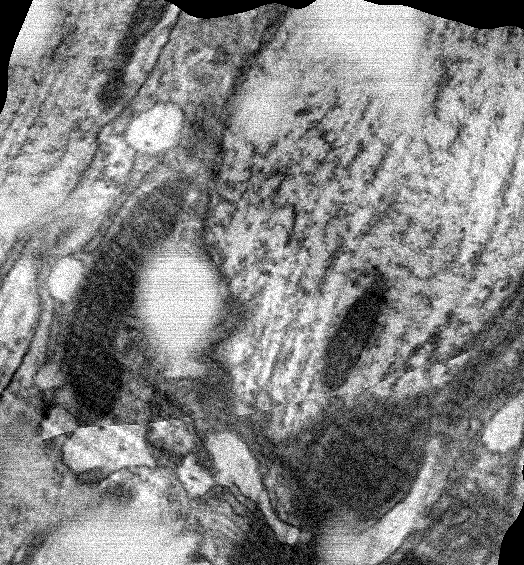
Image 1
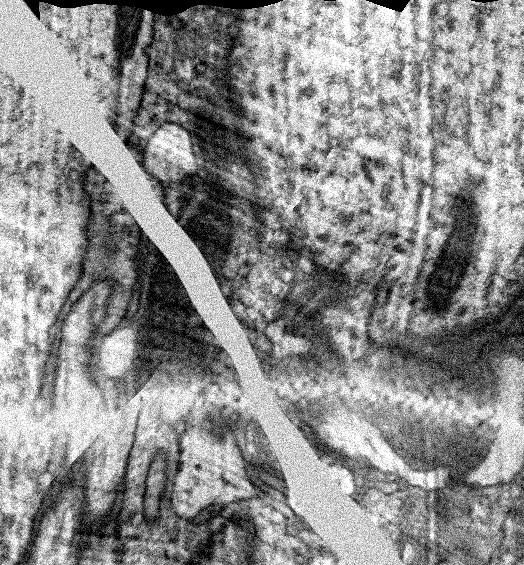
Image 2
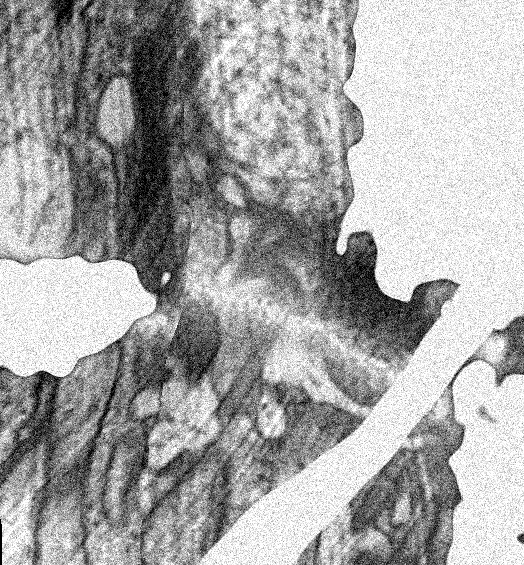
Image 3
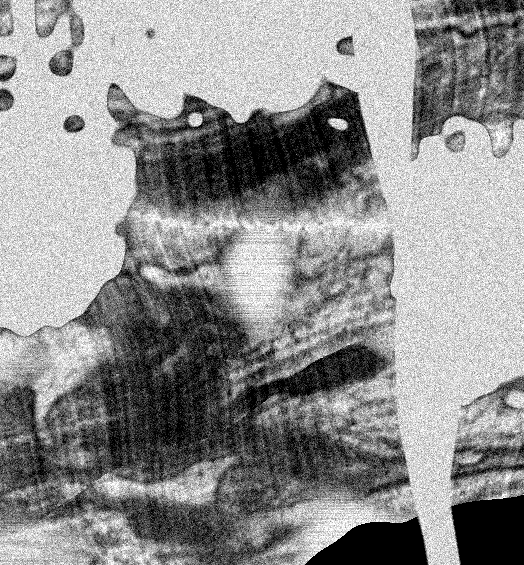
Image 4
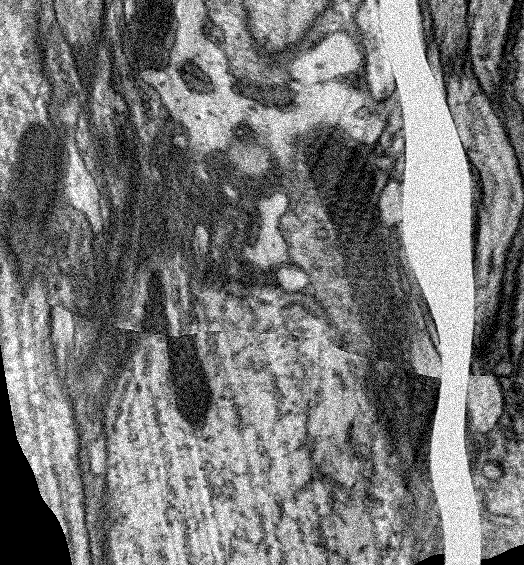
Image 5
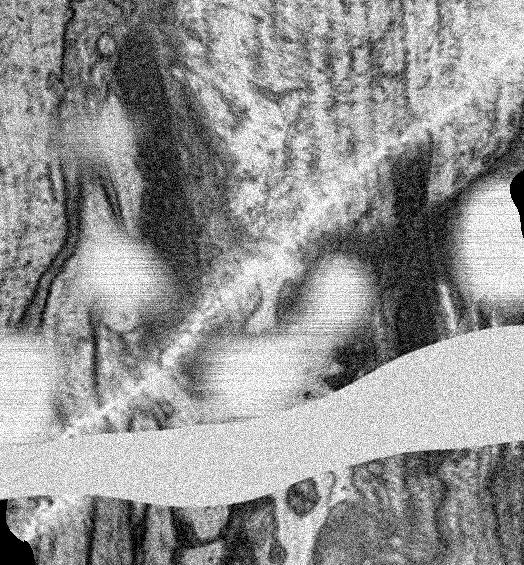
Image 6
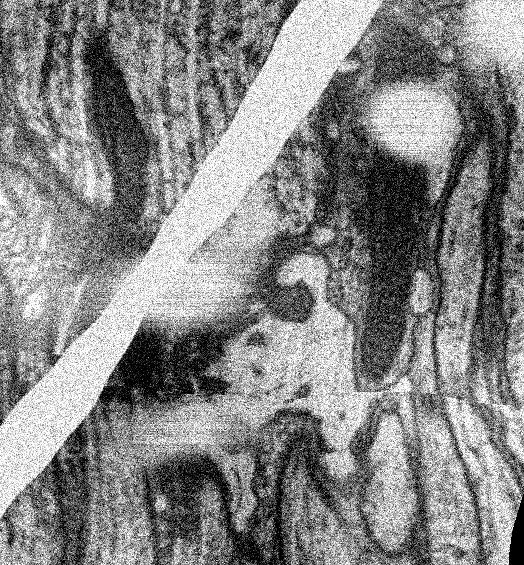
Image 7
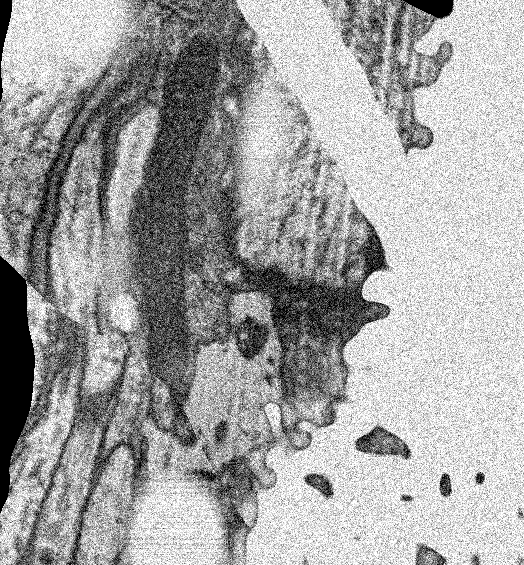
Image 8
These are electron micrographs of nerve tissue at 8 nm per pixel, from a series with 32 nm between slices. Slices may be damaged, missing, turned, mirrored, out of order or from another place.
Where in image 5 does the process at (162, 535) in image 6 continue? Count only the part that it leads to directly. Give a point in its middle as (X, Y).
(381, 57)

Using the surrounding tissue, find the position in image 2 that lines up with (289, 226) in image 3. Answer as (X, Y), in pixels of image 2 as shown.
(343, 286)

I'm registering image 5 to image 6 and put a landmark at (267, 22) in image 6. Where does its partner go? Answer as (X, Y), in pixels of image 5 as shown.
(331, 553)

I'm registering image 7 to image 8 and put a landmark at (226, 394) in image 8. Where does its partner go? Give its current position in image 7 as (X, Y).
(312, 362)

